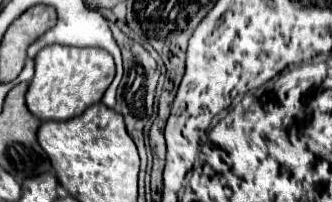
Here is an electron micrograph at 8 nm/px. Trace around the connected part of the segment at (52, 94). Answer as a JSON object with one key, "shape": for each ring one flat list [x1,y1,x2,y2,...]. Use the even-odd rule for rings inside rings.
{"shape":[[47,45,37,53,35,75,25,93,25,101,29,111,41,121,73,119,75,115,81,115,87,107,101,101,113,77,115,77,113,57,103,49]]}

